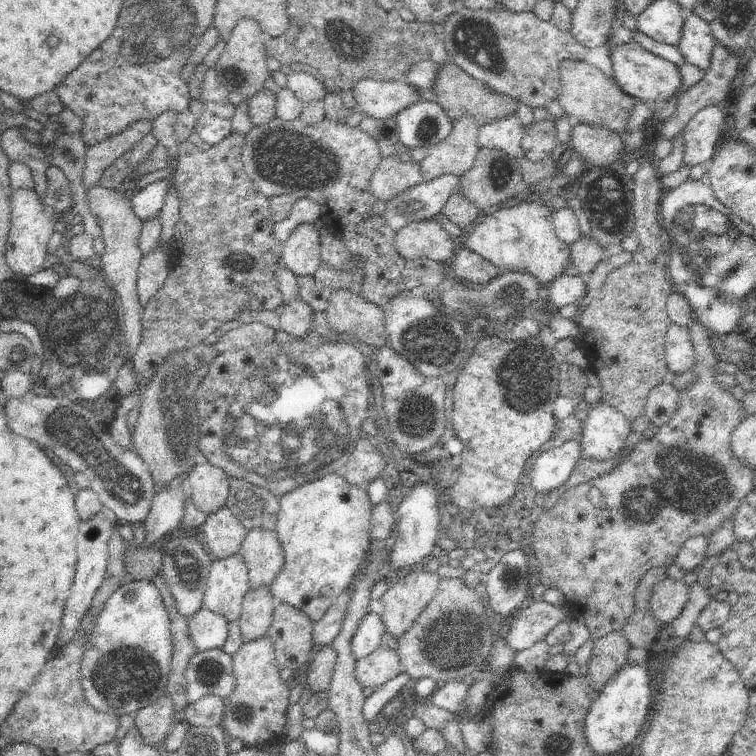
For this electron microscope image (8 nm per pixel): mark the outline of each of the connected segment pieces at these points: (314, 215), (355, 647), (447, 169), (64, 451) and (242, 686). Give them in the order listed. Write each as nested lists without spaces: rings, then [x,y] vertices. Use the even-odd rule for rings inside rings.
[[[306,196],[300,197],[292,207],[291,213],[282,224],[276,226],[274,236],[283,244],[285,243],[293,230],[303,224],[319,224],[320,212],[322,206]]]
[[[368,612],[359,622],[358,628],[351,640],[352,656],[360,660],[382,646],[382,636],[387,632],[381,616]]]
[[[471,114],[453,123],[453,129],[442,142],[433,146],[421,162],[421,175],[428,182],[450,173],[461,177],[472,168],[479,146],[479,124]]]
[[[53,393],[48,396],[28,394],[9,399],[3,408],[10,432],[38,442],[40,446],[56,452],[66,462],[72,473],[84,473],[98,486],[98,499],[104,509],[118,523],[143,522],[151,511],[157,490],[152,475],[142,457],[134,450],[126,450],[111,439],[111,433],[95,417],[89,408],[64,396]]]
[[[270,636],[244,643],[233,655],[235,689],[225,705],[222,722],[229,740],[240,738],[244,748],[268,748],[285,742],[286,711],[290,706],[290,688],[280,678],[280,666],[275,659],[275,648]]]

